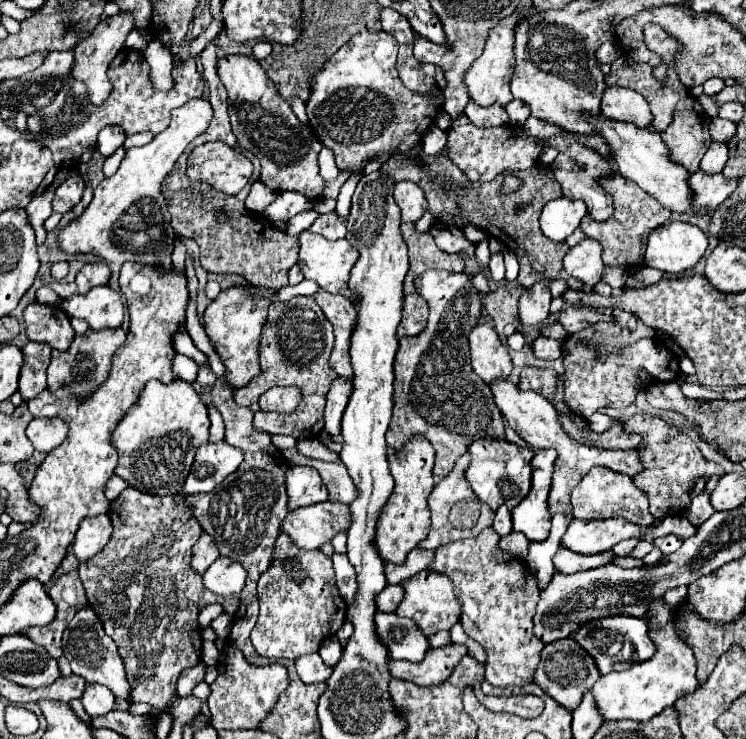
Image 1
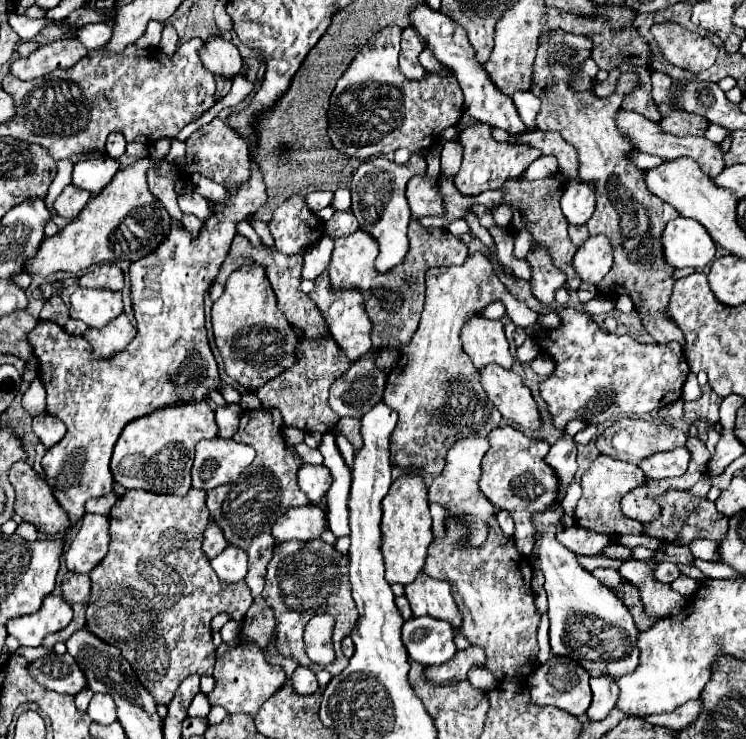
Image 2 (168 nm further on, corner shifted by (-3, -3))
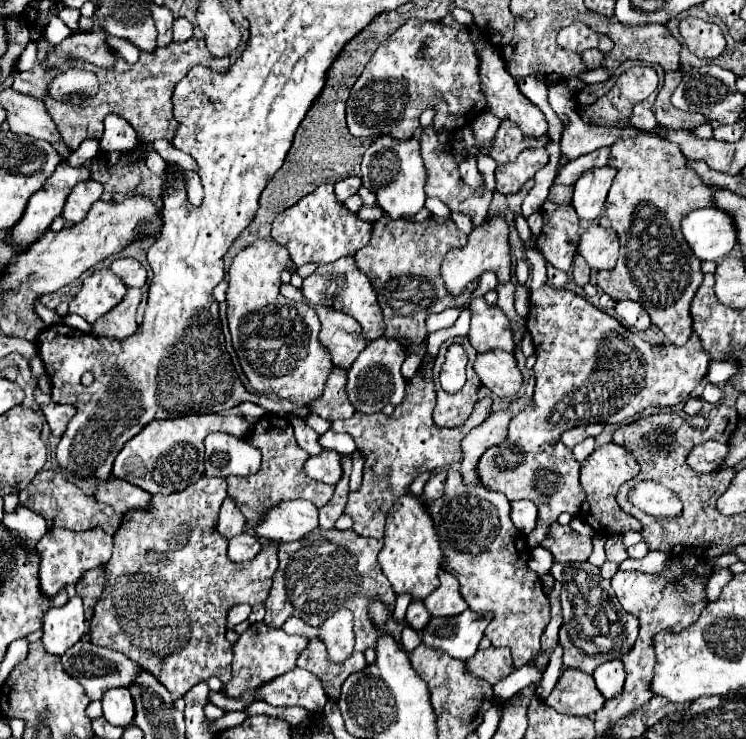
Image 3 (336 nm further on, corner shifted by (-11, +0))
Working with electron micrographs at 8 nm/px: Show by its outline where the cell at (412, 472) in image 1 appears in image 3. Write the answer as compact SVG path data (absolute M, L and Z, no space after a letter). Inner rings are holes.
M405 494L393 504L391 512L387 514L383 542L385 544L379 552L379 564L395 594L409 592L413 600L423 600L439 586L437 572L441 568L443 552L435 536L435 524L431 524L431 516L427 516L427 508L423 508L423 500L419 496Z

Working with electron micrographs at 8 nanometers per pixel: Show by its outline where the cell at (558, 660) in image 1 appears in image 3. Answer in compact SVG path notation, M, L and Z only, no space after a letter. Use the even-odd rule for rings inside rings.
M563 670L545 704L571 716L589 716L603 708L605 698L595 688L593 676L579 670Z

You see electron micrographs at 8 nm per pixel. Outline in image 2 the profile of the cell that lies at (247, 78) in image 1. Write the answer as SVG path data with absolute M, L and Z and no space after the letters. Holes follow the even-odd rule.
M213 35L203 43L203 47L199 49L199 57L203 65L217 75L239 75L243 69L237 47L219 35Z

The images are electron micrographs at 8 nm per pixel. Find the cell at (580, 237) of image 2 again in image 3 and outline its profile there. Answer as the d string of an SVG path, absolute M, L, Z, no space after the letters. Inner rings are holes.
M549 200L541 206L541 212L543 228L537 248L549 264L567 272L579 244L579 216L573 206L559 206Z

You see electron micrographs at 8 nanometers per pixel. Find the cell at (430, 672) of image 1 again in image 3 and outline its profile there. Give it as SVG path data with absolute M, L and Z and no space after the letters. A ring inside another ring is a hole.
M491 646L487 650L479 650L465 664L467 664L467 672L487 680L491 686L513 672L511 652L507 648L493 648Z

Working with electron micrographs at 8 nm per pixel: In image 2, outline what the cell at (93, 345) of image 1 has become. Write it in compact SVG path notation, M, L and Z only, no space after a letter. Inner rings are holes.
M121 313L101 329L89 327L83 337L91 343L95 357L109 357L121 351L131 341L131 337L135 337L135 327L129 323L127 315Z

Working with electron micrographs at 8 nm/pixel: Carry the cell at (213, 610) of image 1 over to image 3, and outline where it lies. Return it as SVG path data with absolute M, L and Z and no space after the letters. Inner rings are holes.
M241 604L241 606L231 608L229 610L229 616L227 616L227 628L233 628L239 622L245 622L247 616L249 616L249 612L251 612L251 606L247 606L247 604Z

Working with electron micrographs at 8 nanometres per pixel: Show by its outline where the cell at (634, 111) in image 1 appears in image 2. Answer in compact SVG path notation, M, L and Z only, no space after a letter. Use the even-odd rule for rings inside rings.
M621 109L619 115L617 115L617 123L619 123L619 129L631 137L633 145L643 151L643 153L651 153L651 155L659 155L663 159L677 159L677 157L691 157L695 159L701 169L709 175L709 177L717 177L723 169L725 169L725 161L723 161L723 151L717 143L713 141L707 141L705 137L675 137L671 133L665 133L659 123L651 123L649 119L643 119L639 113L633 113L633 111L625 111Z

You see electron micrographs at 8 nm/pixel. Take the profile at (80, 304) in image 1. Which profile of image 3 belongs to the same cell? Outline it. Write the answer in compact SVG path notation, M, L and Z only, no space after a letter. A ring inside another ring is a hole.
M99 270L85 278L81 292L69 302L69 312L79 314L87 322L95 322L111 308L115 308L127 292L127 286L111 272Z

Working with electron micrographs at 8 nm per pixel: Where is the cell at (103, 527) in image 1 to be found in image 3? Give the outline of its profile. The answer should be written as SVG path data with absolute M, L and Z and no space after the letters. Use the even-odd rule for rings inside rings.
M55 528L49 530L39 542L37 542L37 552L41 556L41 568L39 568L39 580L41 580L41 590L47 596L57 594L59 588L67 584L75 584L83 572L105 566L111 558L111 534L103 532L101 528L91 528L85 532L73 532L65 528Z

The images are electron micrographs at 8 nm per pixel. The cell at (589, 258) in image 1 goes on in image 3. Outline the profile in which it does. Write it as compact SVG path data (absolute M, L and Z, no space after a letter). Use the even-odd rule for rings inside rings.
M591 226L581 234L577 252L585 258L593 272L611 270L619 258L619 236L615 230Z

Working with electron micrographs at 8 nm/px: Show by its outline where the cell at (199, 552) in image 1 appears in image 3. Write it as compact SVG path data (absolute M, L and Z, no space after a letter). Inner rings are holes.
M225 498L225 502L221 504L219 510L219 520L217 520L217 530L223 538L231 540L233 536L239 536L243 532L245 526L245 518L239 512L239 508L233 504L231 498Z

